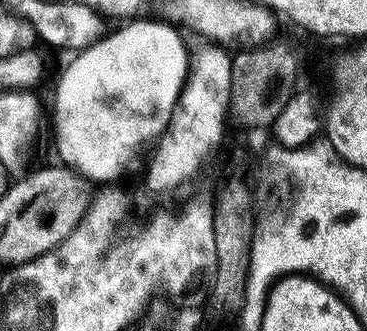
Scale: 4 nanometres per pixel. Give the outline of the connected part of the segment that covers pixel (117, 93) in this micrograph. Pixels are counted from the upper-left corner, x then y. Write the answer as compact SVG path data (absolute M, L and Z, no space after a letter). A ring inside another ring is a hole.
M136 18L125 28L120 28L117 32L109 31L98 42L94 42L89 48L81 48L75 53L76 56L64 68L64 73L60 76L60 81L56 84L56 101L52 104L52 120L56 123L56 152L60 155L59 163L79 172L85 181L104 180L100 182L114 182L118 176L122 175L128 168L128 163L143 150L144 147L151 145L159 140L162 133L168 128L168 123L172 117L172 111L176 105L176 99L180 97L180 90L184 85L184 79L188 76L188 61L190 58L189 49L184 49L184 40L175 32L177 29L171 23L163 22L159 24L156 20L144 20Z

